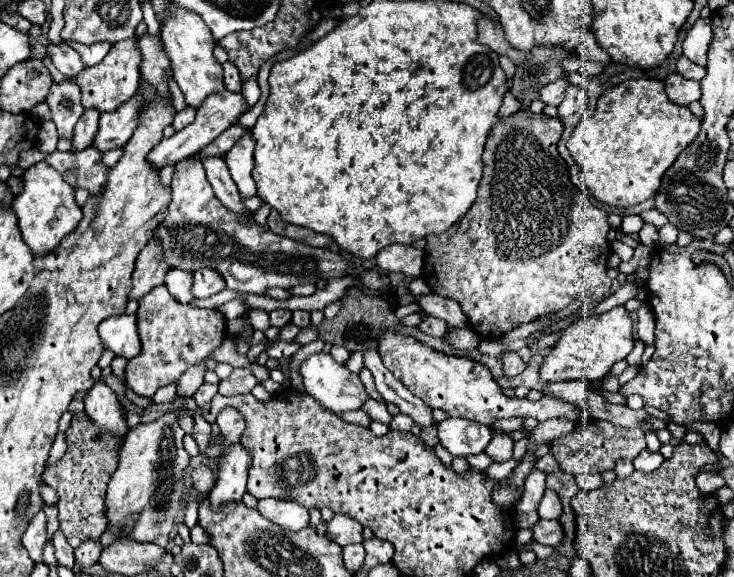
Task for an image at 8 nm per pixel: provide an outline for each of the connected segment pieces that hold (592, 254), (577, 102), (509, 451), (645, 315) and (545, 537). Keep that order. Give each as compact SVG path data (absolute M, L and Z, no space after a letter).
M517 111L505 119L497 119L497 123L491 127L491 133L487 135L487 143L485 143L485 153L483 153L483 179L479 183L479 193L475 203L471 205L471 209L465 213L465 217L461 217L453 227L449 227L445 233L441 235L429 235L427 237L427 245L425 245L425 273L423 279L425 283L433 289L433 293L441 295L441 297L449 297L455 299L463 313L467 315L471 329L481 335L483 339L499 339L505 333L531 323L547 313L559 313L561 309L565 309L577 295L587 293L588 305L603 299L609 295L611 289L611 279L607 277L607 257L611 253L611 245L607 239L609 233L609 223L607 223L607 211L601 211L597 205L593 205L589 201L589 197L585 195L585 191L581 187L577 187L571 177L569 177L569 167L563 161L563 157L557 153L557 141L561 139L563 133L563 123L559 119L551 119L547 115L533 115L531 111Z
M571 85L571 87L567 89L567 93L565 93L563 103L559 105L559 117L561 117L561 119L571 117L571 115L575 115L577 111L585 109L585 105L587 105L587 95L585 95L585 91L583 91L581 87L577 87L577 85Z
M497 435L497 437L493 437L491 443L489 443L489 447L487 447L487 453L489 453L489 457L495 463L509 461L511 455L513 455L513 439L509 435Z
M647 301L641 303L639 311L639 323L637 323L637 333L639 333L639 339L645 339L645 343L653 343L655 339L655 319L653 319L653 309L649 307Z
M539 519L533 527L533 541L541 543L541 545L557 545L563 539L563 529L559 525L559 521L545 521Z

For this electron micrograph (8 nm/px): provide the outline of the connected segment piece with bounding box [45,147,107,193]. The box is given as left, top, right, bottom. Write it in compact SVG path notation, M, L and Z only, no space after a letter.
M89 147L79 153L53 151L51 155L45 157L45 161L59 173L67 173L75 169L77 187L89 189L89 193L97 193L107 181L107 167L101 163L101 153L95 147Z

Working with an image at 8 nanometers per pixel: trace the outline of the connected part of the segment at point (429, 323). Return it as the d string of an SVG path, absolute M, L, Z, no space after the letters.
M423 315L423 321L419 323L419 331L423 331L425 335L431 335L431 337L443 337L447 331L447 323L443 319Z

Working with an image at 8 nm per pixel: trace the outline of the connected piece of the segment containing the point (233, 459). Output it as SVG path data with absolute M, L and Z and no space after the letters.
M241 443L231 447L231 453L219 465L219 477L209 493L211 507L221 507L225 503L241 501L247 493L247 469L251 463L251 453L247 453Z

